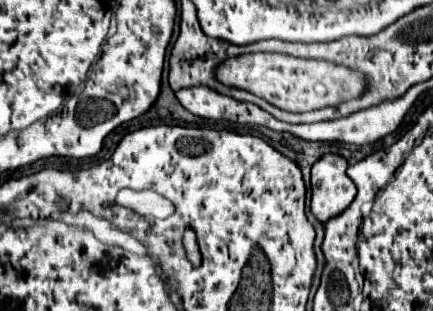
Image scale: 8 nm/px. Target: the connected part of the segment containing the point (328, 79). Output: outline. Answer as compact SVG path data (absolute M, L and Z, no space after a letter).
M244 54L228 58L218 66L218 80L222 80L222 84L244 88L288 112L336 106L340 100L354 98L364 90L362 74L356 74L346 66L326 60L302 60L286 54Z

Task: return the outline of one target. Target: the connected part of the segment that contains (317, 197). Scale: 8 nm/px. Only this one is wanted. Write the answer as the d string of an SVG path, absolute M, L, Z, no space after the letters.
M326 154L312 164L312 212L320 222L328 222L350 206L356 194L354 182L346 174L346 158Z

